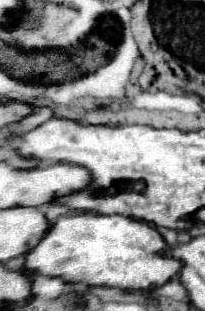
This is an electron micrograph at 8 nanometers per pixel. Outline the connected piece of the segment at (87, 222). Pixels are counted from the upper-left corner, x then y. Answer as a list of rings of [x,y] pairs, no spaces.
[[[71,215],[59,217],[43,241],[27,253],[25,269],[33,275],[49,275],[61,277],[67,283],[83,283],[83,285],[105,285],[105,287],[119,287],[123,291],[149,291],[149,287],[163,287],[171,281],[183,267],[183,261],[169,255],[171,249],[165,237],[157,231],[157,227],[149,221],[141,221],[135,217],[121,217],[121,215]]]

